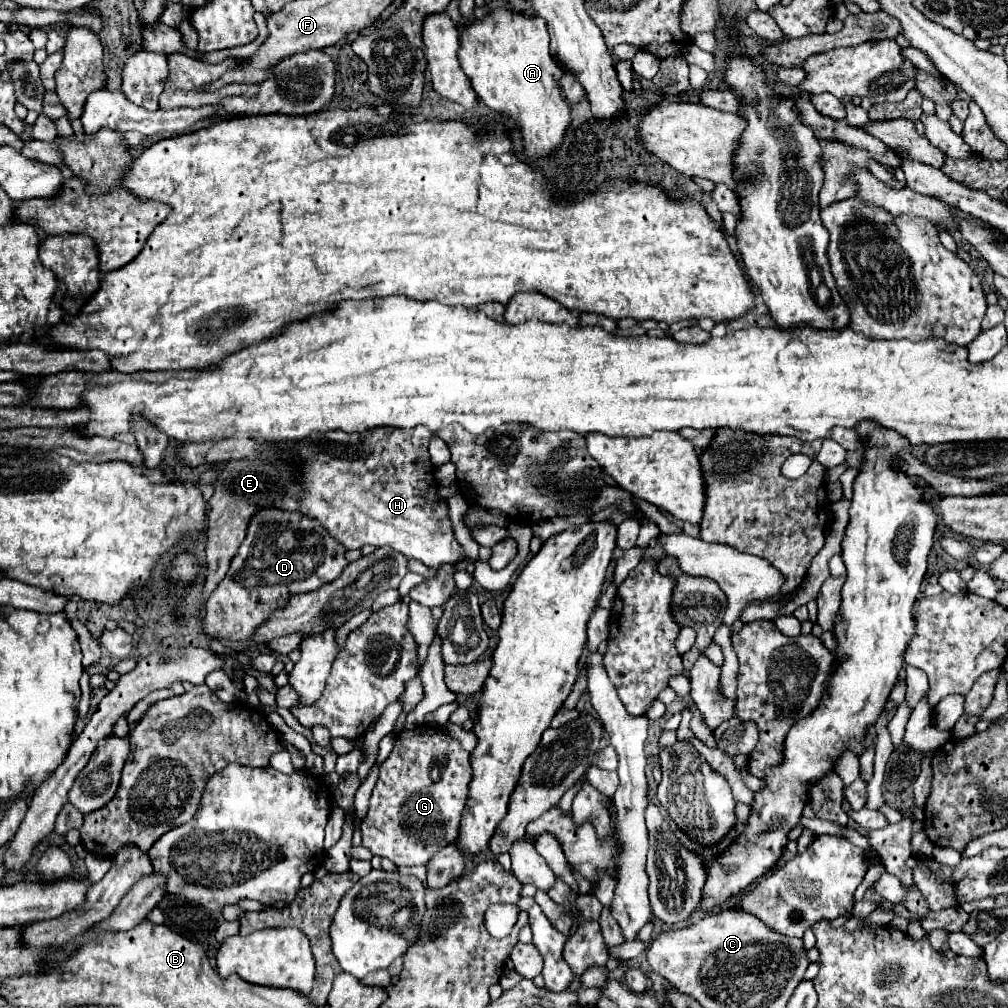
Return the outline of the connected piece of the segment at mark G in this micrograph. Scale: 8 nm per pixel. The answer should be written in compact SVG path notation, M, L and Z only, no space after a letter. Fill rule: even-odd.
M423 724L409 732L399 732L395 748L381 764L369 812L359 828L363 846L397 866L427 864L435 852L457 842L471 778L469 752L445 730Z

